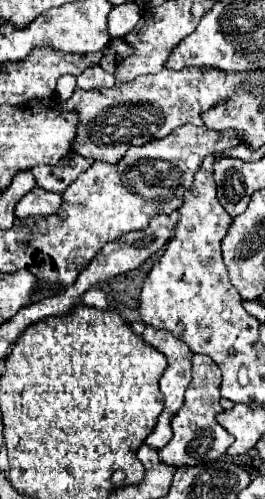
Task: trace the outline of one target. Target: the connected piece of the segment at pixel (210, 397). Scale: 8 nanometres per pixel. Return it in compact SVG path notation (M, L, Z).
M196 354L192 358L192 382L186 388L186 400L178 416L172 418L172 430L174 436L172 440L158 452L160 462L168 466L200 466L218 460L232 444L232 436L220 428L216 422L216 414L222 412L220 406L220 384L222 384L222 374L220 368L216 368L216 362L212 362L208 356Z

